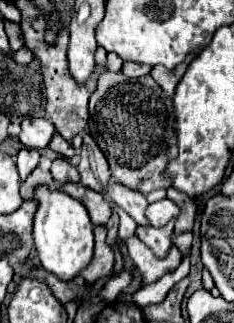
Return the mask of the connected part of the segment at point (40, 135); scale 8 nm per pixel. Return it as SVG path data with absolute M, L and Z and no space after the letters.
M26 117L22 121L22 133L20 133L20 141L30 147L30 149L44 149L48 147L52 135L56 133L54 125L48 119L40 119L40 117Z

